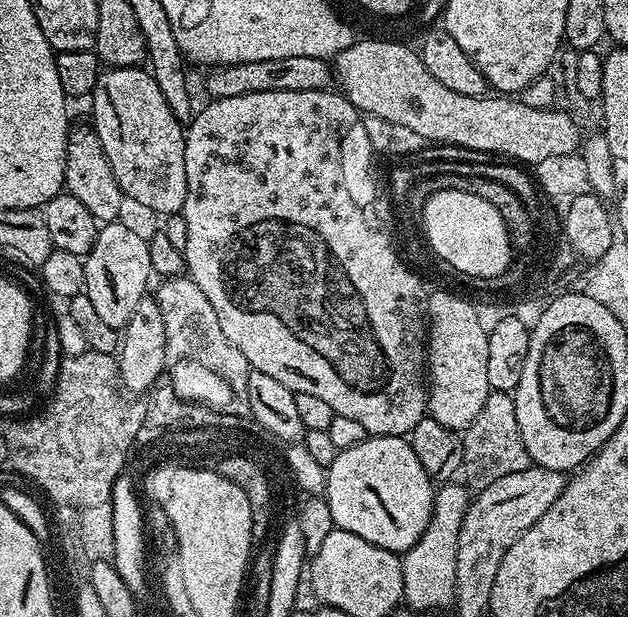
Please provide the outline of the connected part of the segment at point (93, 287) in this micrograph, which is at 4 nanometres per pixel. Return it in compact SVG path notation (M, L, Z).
M106 222L99 227L96 242L84 258L84 295L107 326L119 330L125 328L132 314L136 314L136 306L140 306L140 302L147 296L149 288L146 287L152 281L149 249L147 240L119 222Z

